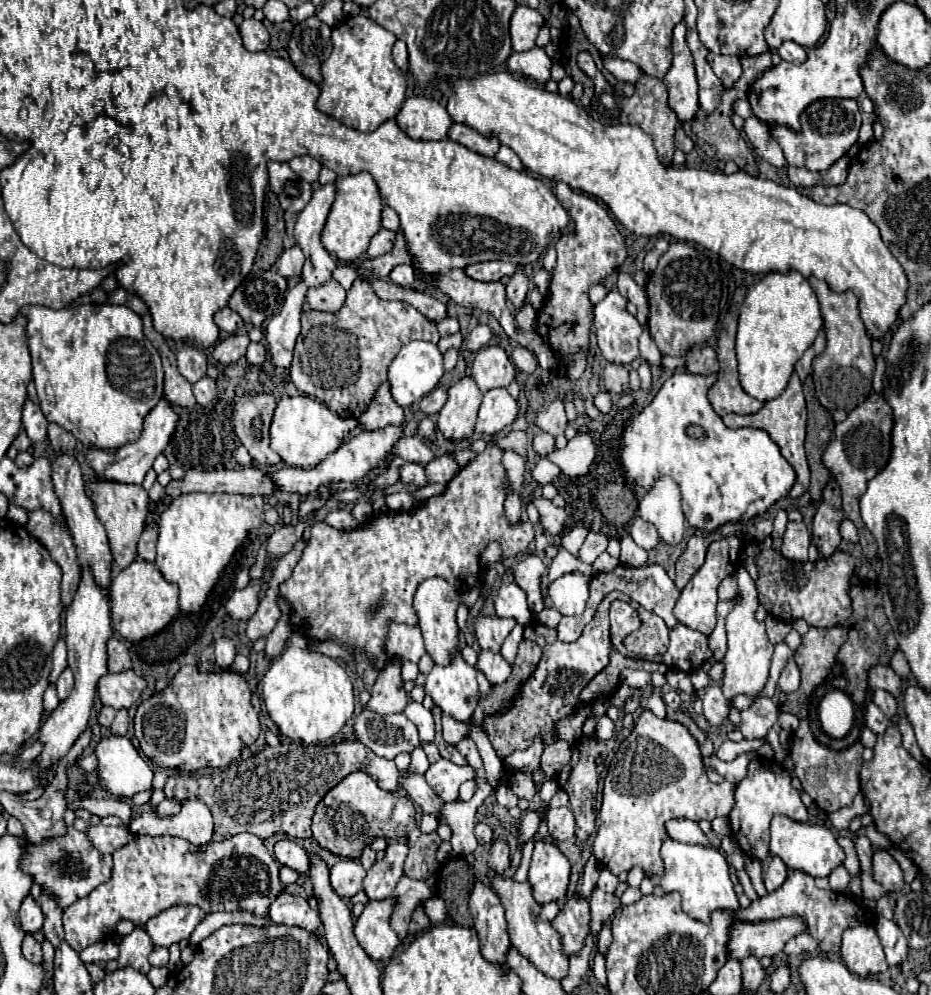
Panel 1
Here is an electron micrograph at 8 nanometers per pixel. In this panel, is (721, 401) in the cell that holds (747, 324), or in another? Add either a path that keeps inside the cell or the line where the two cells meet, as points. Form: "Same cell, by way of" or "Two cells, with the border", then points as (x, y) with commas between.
Two cells, with the border (739, 317), (737, 335), (735, 336), (735, 354), (737, 357), (739, 382), (742, 389), (750, 397), (758, 399), (763, 404)

